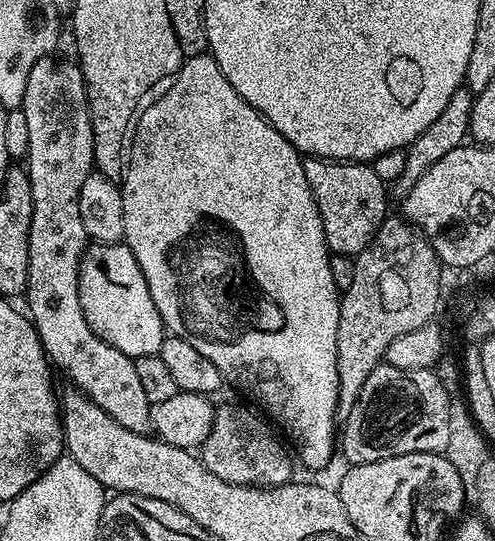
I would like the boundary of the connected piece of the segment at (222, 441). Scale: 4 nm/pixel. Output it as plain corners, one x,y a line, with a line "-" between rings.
226,403
215,410
212,429
200,448
203,465
216,473
220,481
228,481
232,485
263,488
291,482
293,475
290,474
295,467
291,452
282,448
283,440
274,436
275,428
269,422
257,410
246,407
238,403

